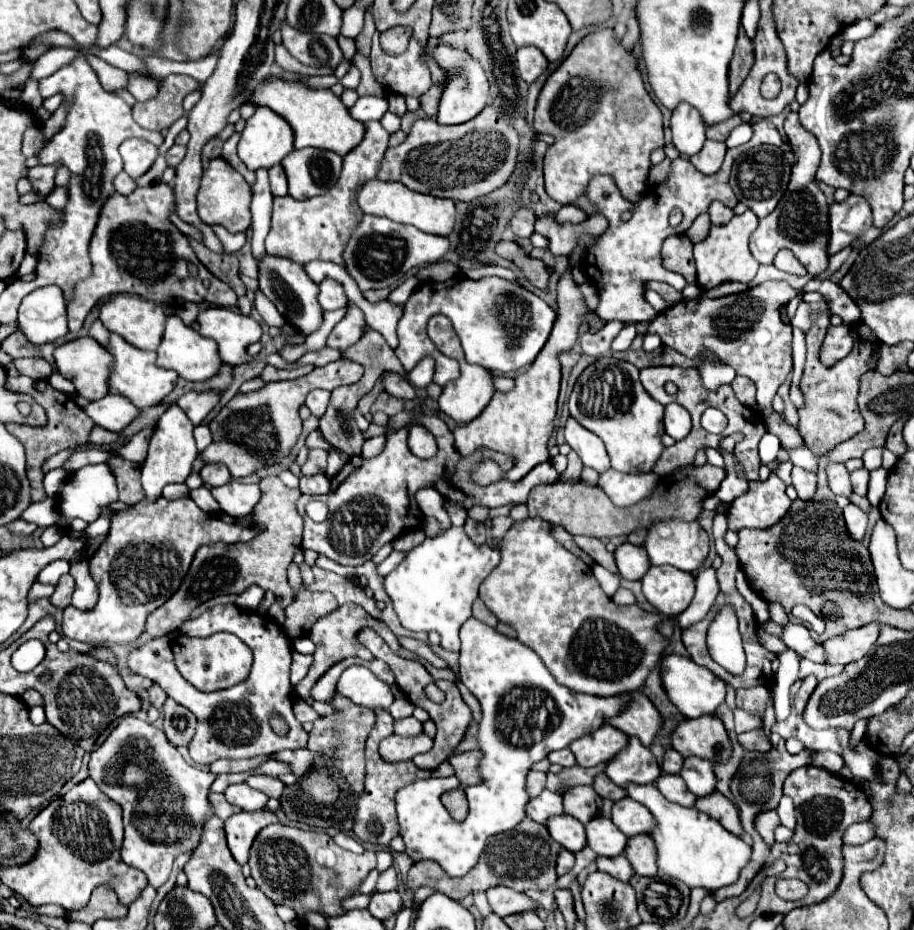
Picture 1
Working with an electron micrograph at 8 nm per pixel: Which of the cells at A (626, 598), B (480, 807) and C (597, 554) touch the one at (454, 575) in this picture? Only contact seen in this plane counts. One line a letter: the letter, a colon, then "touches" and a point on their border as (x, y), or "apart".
A: apart
B: touches (459, 630)
C: apart

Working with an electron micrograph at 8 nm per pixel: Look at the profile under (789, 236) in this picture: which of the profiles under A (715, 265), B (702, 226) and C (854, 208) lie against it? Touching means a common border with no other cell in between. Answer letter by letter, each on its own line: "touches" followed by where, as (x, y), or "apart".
A: touches (749, 246)
B: apart
C: touches (829, 231)

